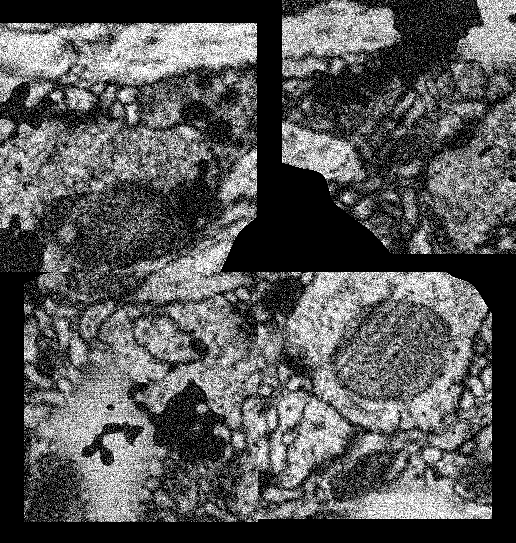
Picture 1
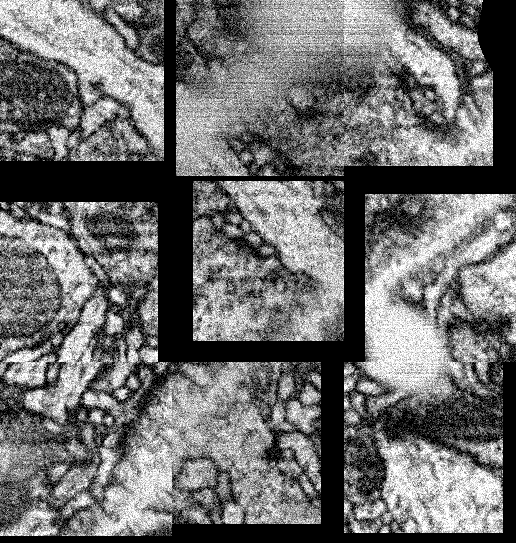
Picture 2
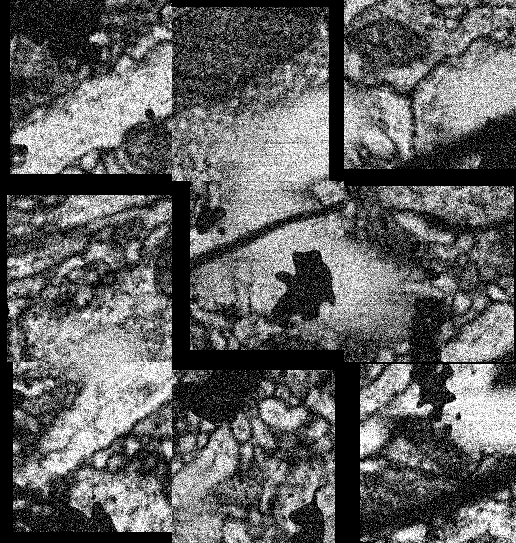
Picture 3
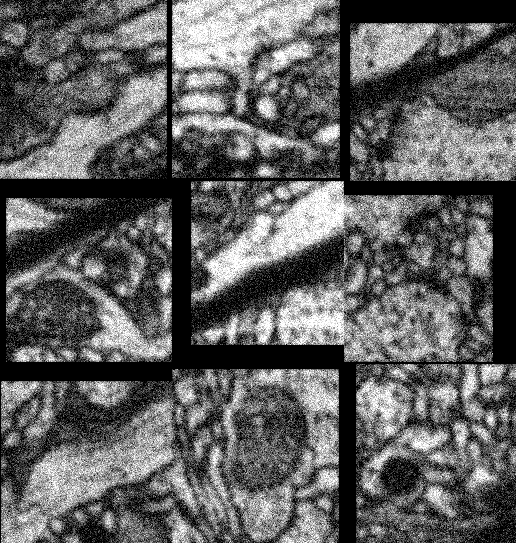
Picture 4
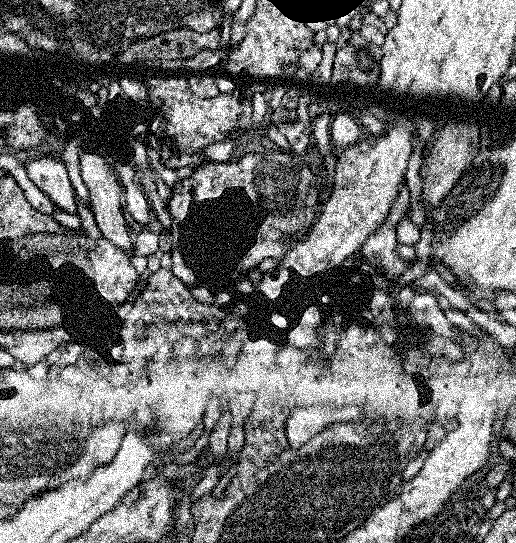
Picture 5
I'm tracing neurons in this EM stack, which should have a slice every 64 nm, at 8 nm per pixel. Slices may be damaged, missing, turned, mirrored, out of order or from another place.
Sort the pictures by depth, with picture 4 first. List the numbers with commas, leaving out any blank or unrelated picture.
4, 1, 3, 2, 5

